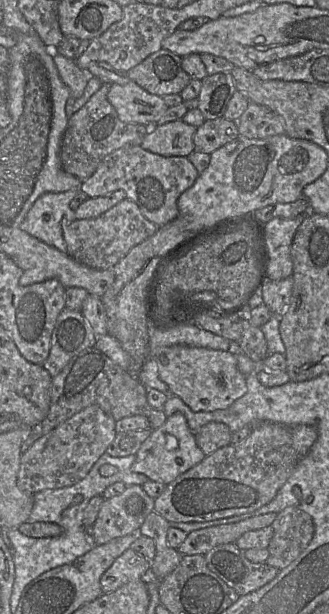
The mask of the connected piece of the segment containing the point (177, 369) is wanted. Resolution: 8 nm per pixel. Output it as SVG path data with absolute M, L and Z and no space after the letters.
M170 346L152 351L159 378L170 391L194 412L212 412L230 407L247 392L246 376L238 368L237 357L210 348Z

